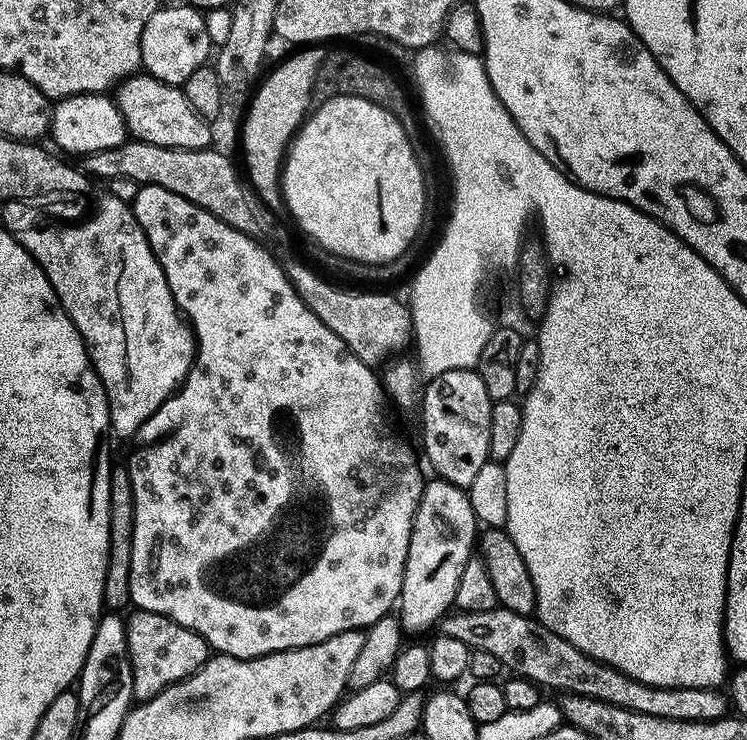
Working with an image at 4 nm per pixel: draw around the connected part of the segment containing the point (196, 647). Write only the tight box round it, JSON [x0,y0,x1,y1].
[127,611,210,701]

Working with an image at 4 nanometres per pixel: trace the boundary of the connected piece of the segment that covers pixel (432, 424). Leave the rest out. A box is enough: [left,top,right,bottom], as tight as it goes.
[422,367,493,490]

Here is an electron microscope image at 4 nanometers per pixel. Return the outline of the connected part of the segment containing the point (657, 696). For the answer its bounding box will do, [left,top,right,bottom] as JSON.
[438,606,730,724]

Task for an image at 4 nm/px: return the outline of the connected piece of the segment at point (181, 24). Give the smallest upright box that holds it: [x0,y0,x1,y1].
[142,6,214,86]

